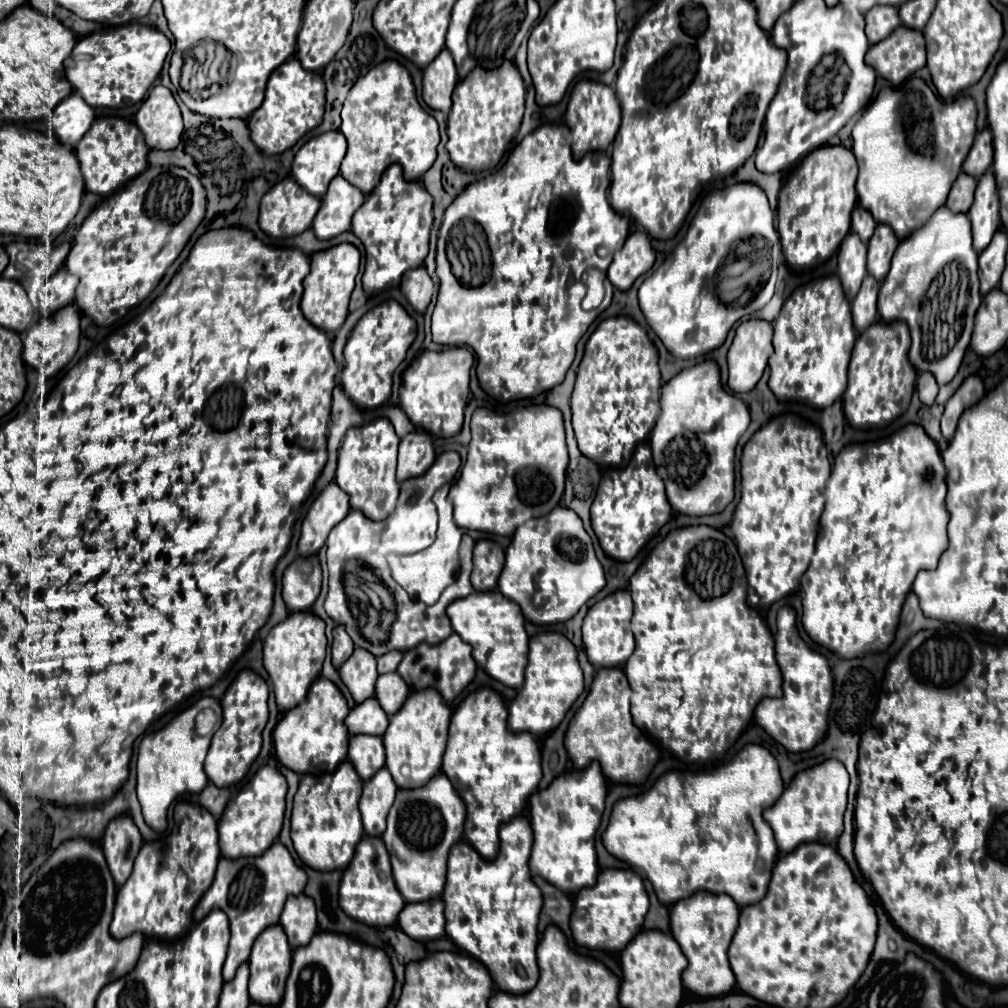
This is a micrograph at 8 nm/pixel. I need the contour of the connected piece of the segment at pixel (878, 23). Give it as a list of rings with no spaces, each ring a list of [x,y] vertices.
[[[874,6],[866,12],[866,36],[870,44],[884,40],[898,26],[900,18],[896,6]]]

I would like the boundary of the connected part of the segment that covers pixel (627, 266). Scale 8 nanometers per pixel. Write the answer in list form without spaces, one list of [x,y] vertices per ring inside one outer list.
[[[636,230],[628,236],[624,246],[614,252],[614,260],[606,272],[608,280],[618,290],[628,290],[634,280],[654,266],[654,252],[646,232]]]

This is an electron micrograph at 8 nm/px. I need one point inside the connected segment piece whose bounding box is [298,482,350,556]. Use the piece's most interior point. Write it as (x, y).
(331, 506)

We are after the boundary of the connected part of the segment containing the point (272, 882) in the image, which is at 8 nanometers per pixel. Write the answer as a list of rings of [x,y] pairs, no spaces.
[[[274,842],[262,856],[256,856],[256,858],[238,858],[238,860],[220,858],[212,886],[194,908],[194,920],[200,922],[202,916],[206,916],[214,908],[220,908],[228,916],[232,938],[230,938],[228,956],[224,962],[226,982],[232,980],[236,974],[236,968],[248,960],[250,948],[256,936],[264,928],[278,924],[278,916],[282,914],[286,898],[290,894],[302,892],[304,886],[306,886],[306,872],[300,866],[296,866],[288,848],[280,842]]]

